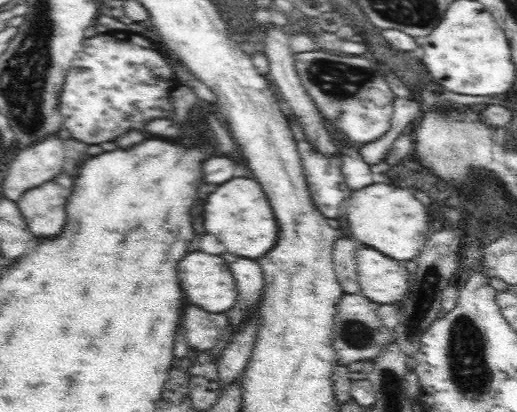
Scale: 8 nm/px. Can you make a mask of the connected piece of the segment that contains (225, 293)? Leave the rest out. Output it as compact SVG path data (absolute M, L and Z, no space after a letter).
M192 252L178 262L178 276L188 300L208 312L219 315L228 312L236 304L236 294L238 294L236 280L232 280L232 274L228 272L228 264L222 260L222 256Z

